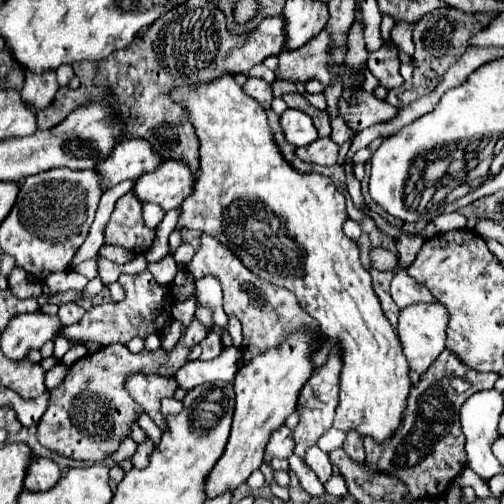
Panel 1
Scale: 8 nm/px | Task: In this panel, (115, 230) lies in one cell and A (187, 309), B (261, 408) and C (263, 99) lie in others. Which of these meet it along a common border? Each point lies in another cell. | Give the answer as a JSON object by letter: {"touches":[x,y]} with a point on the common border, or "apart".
{"A":"apart","B":"apart","C":"apart"}

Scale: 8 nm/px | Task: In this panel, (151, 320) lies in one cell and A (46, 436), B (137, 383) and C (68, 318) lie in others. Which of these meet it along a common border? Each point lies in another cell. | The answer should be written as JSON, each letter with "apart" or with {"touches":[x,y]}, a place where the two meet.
{"A":{"touches":[114,343]},"B":"apart","C":{"touches":[75,322]}}

